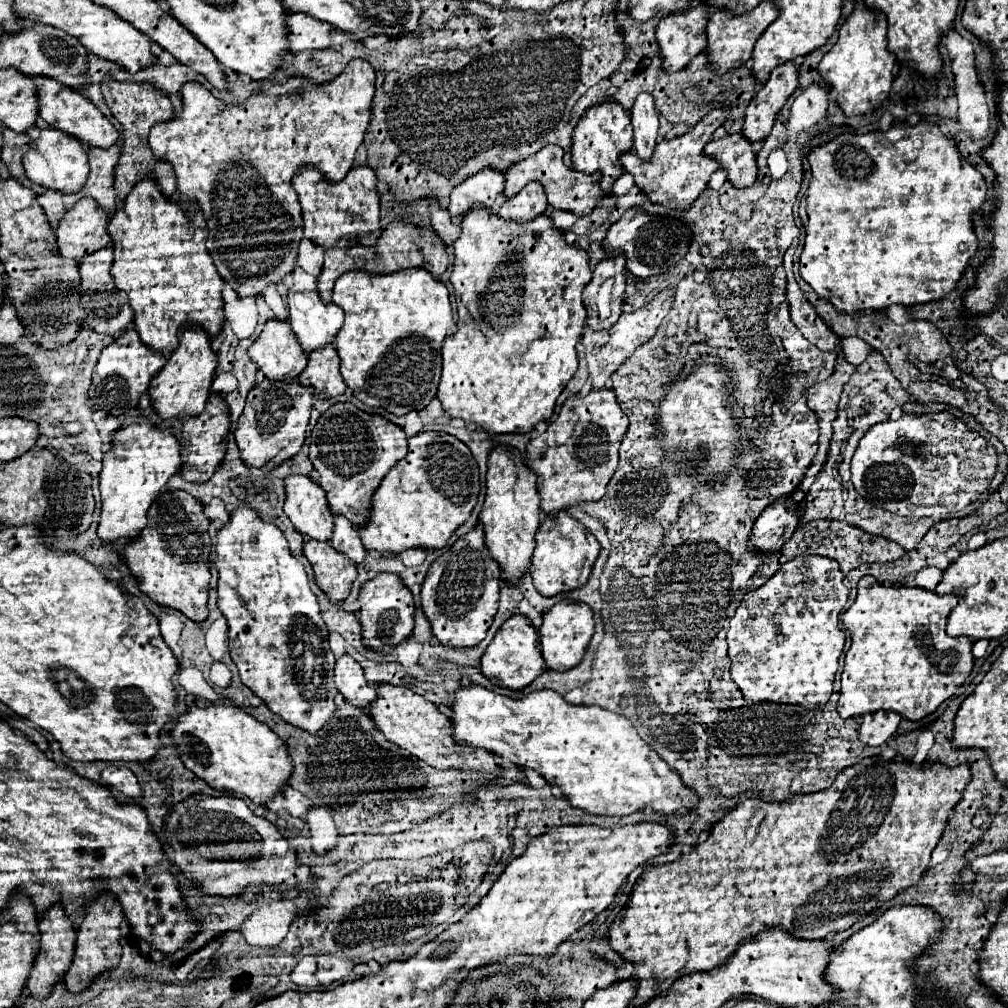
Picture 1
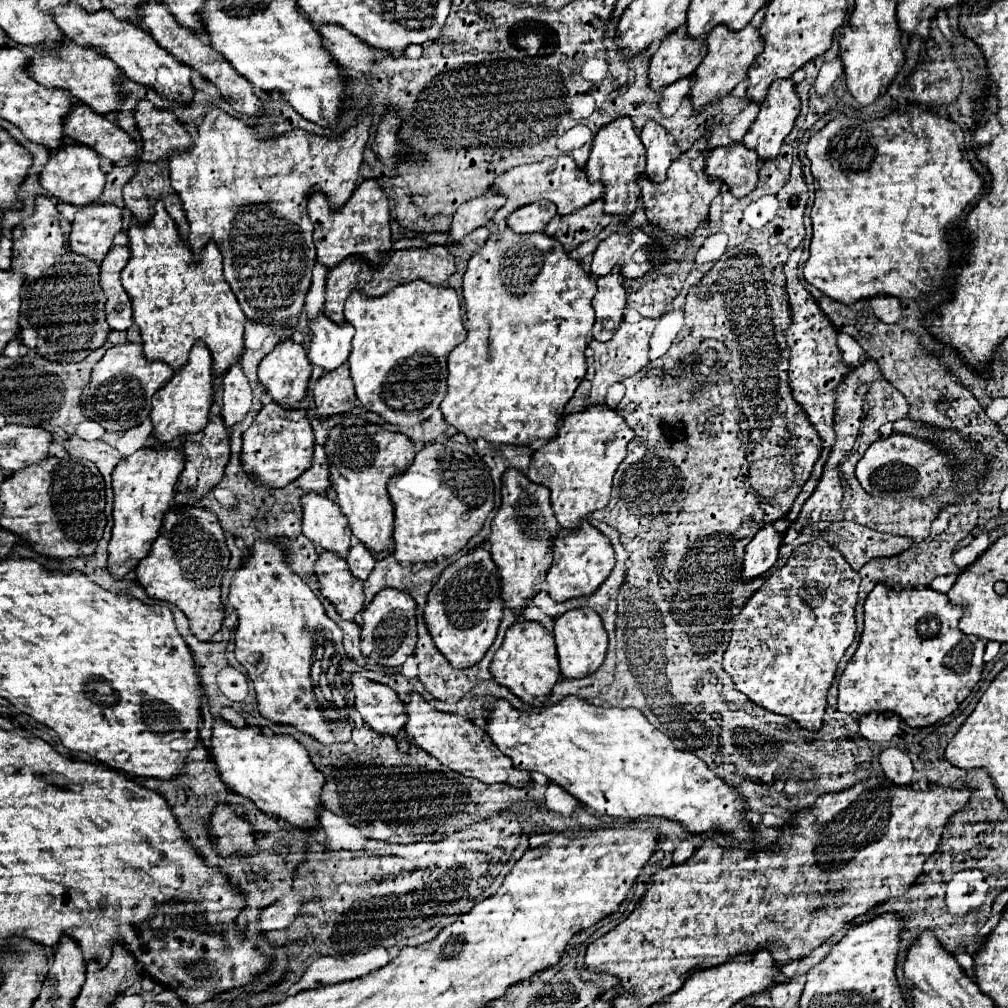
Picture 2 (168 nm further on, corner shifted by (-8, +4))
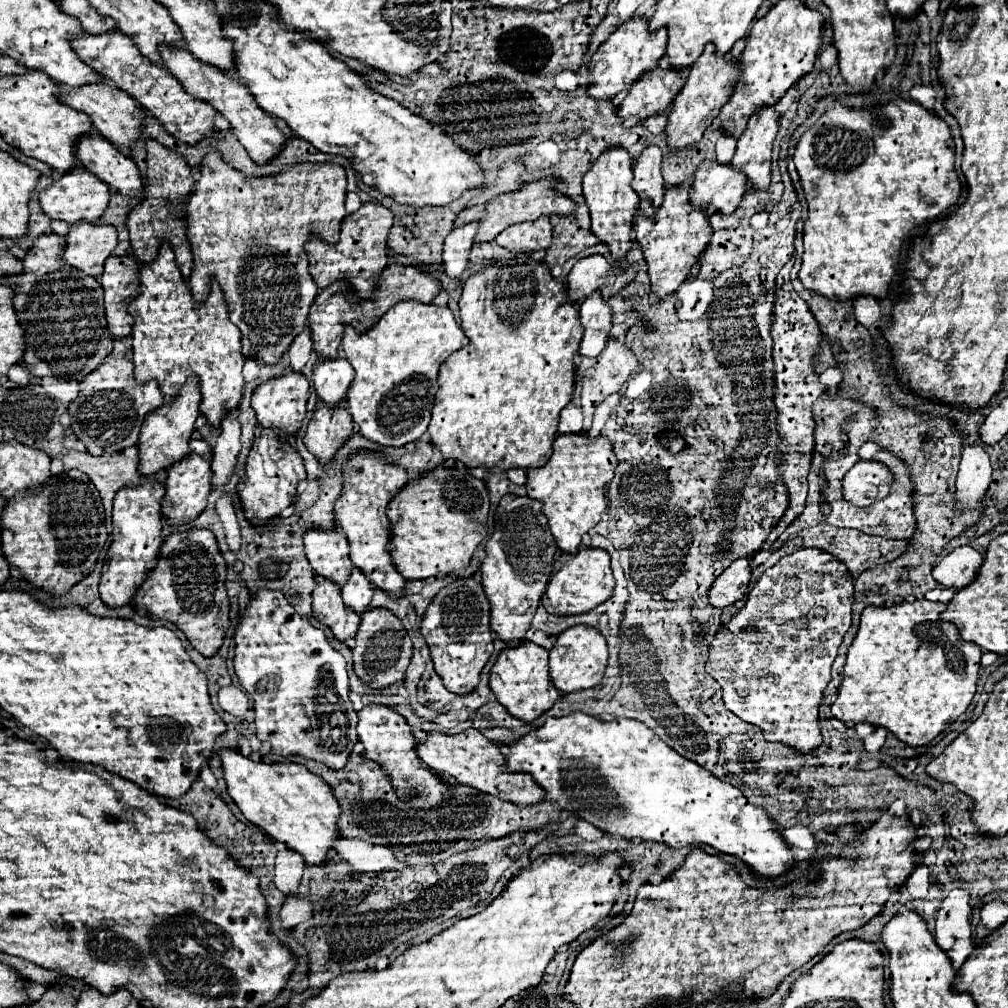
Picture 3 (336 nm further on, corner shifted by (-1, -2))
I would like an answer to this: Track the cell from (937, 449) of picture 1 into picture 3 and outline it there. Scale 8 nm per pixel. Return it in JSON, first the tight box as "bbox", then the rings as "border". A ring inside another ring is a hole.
{"bbox":[842,460,892,508],"border":[[[860,460],[844,476],[842,490],[846,502],[858,508],[866,508],[876,500],[886,498],[890,492],[890,484],[892,472],[886,466],[874,460]]]}

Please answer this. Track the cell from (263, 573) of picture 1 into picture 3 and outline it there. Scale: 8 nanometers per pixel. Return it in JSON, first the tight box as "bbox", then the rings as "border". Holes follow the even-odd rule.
{"bbox":[234,590,358,770],"border":[[[258,590],[246,612],[242,614],[240,628],[236,630],[234,648],[234,670],[242,688],[254,700],[256,712],[256,736],[260,742],[270,744],[270,752],[278,756],[304,756],[326,764],[332,770],[342,770],[358,742],[358,716],[350,702],[350,684],[346,672],[346,660],[338,654],[324,630],[314,628],[308,618],[296,614],[282,592],[278,590]]]}

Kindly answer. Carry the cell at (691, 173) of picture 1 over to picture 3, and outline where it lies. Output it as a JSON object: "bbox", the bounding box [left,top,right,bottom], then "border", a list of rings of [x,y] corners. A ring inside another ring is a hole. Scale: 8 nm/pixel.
{"bbox":[634,186,710,304],"border":[[[672,186],[664,194],[664,202],[658,208],[658,214],[654,218],[644,218],[642,214],[636,216],[634,232],[636,242],[642,248],[644,260],[648,264],[648,276],[650,276],[650,304],[658,304],[670,294],[674,294],[682,282],[686,282],[692,274],[692,266],[698,262],[698,258],[704,254],[708,242],[710,242],[710,222],[704,214],[704,210],[694,208],[688,200],[690,188]]]}

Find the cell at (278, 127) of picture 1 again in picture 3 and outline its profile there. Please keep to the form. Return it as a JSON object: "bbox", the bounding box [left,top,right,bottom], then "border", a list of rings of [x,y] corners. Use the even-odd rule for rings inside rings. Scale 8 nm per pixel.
{"bbox":[186,150,346,364],"border":[[[210,150],[198,170],[198,182],[190,194],[186,208],[186,236],[194,254],[194,270],[188,280],[196,302],[204,302],[210,292],[210,278],[214,278],[226,298],[230,320],[242,332],[244,358],[262,360],[264,364],[278,364],[282,354],[290,348],[294,338],[308,326],[308,310],[318,294],[318,286],[308,272],[304,258],[304,242],[310,234],[324,242],[338,242],[340,224],[346,216],[346,172],[336,164],[294,164],[286,172],[270,178],[244,178],[242,172],[226,164],[220,152]]]}

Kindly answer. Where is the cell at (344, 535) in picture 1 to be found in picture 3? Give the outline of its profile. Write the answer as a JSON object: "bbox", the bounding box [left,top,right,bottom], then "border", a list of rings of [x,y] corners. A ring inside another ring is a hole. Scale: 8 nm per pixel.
{"bbox":[342,568,374,614],"border":[[[354,568],[348,584],[342,588],[342,598],[344,598],[344,604],[350,606],[350,610],[354,610],[356,614],[362,614],[368,610],[372,602],[372,592],[374,588],[368,582],[368,578],[358,568]]]}

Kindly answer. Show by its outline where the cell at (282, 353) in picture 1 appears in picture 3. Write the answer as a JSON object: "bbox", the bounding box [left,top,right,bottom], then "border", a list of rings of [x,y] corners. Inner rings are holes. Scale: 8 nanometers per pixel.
{"bbox":[252,372,310,438],"border":[[[288,372],[276,380],[268,380],[264,384],[260,384],[256,388],[256,392],[252,394],[252,408],[256,412],[256,420],[262,428],[272,428],[278,430],[280,436],[292,438],[298,434],[298,430],[302,428],[302,420],[306,418],[306,402],[310,398],[310,390],[308,390],[308,380],[304,374],[296,374],[296,372]]]}

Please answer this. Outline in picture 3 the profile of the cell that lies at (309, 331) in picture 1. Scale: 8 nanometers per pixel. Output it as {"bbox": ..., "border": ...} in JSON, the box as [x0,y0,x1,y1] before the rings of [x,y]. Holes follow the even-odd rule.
{"bbox":[312,356,354,408],"border":[[[342,356],[338,360],[322,360],[314,366],[312,382],[316,394],[330,408],[346,400],[352,380],[354,380],[354,368]]]}

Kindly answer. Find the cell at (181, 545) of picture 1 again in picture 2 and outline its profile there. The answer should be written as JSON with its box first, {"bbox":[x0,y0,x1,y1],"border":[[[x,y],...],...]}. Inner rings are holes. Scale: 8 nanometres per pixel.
{"bbox":[135,506,229,642],"border":[[[173,506],[165,512],[161,532],[157,540],[153,542],[149,554],[137,564],[135,574],[137,574],[137,582],[145,588],[145,592],[151,598],[175,604],[189,618],[191,632],[197,636],[197,640],[207,642],[213,638],[215,632],[219,632],[225,618],[219,588],[221,588],[221,578],[227,570],[227,564],[229,564],[229,550],[227,550],[223,528],[219,526],[217,514],[209,512],[209,508],[199,508],[199,506]]]}

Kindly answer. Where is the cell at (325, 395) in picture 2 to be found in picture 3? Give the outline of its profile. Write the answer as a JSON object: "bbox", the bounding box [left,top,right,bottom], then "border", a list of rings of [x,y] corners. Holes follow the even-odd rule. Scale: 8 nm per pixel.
{"bbox":[304,402,352,468],"border":[[[318,402],[312,420],[308,422],[308,430],[304,436],[304,444],[320,462],[322,468],[326,468],[336,452],[344,446],[344,442],[352,434],[352,418],[344,404],[338,404],[336,410],[328,408],[324,402]]]}

